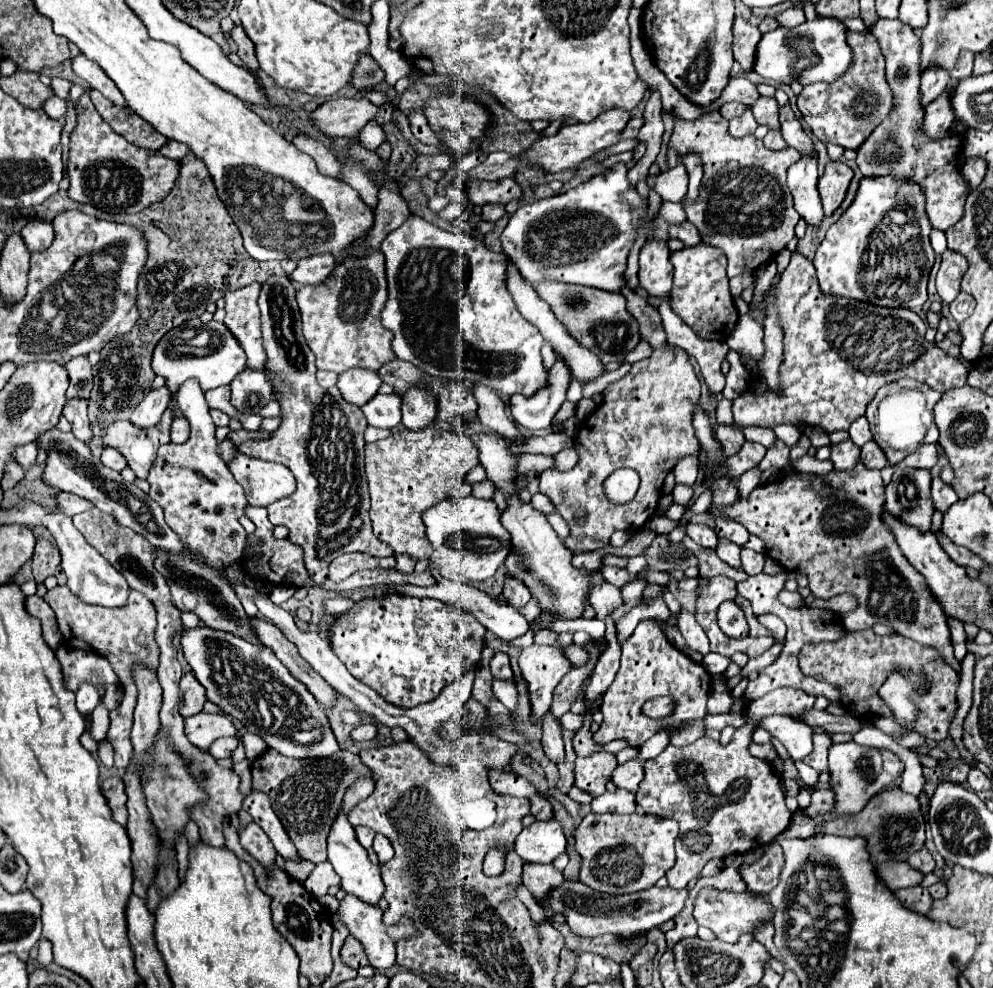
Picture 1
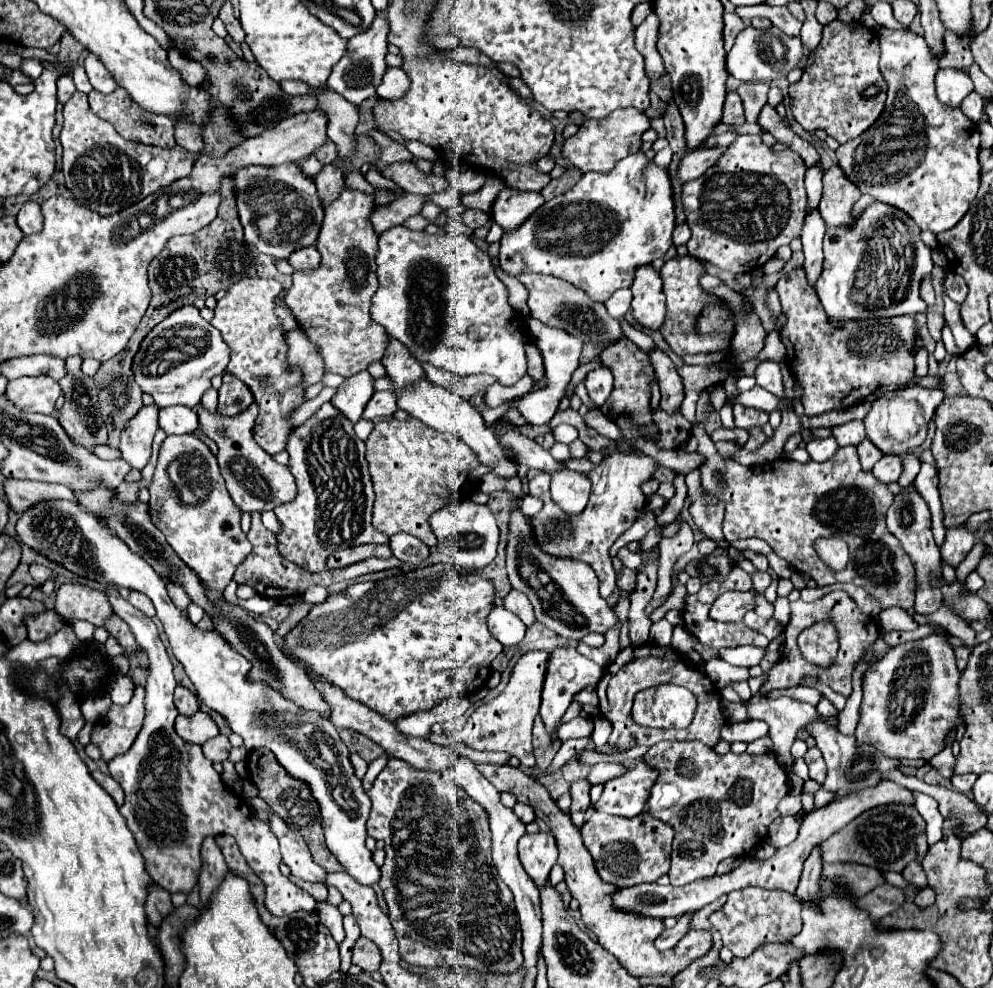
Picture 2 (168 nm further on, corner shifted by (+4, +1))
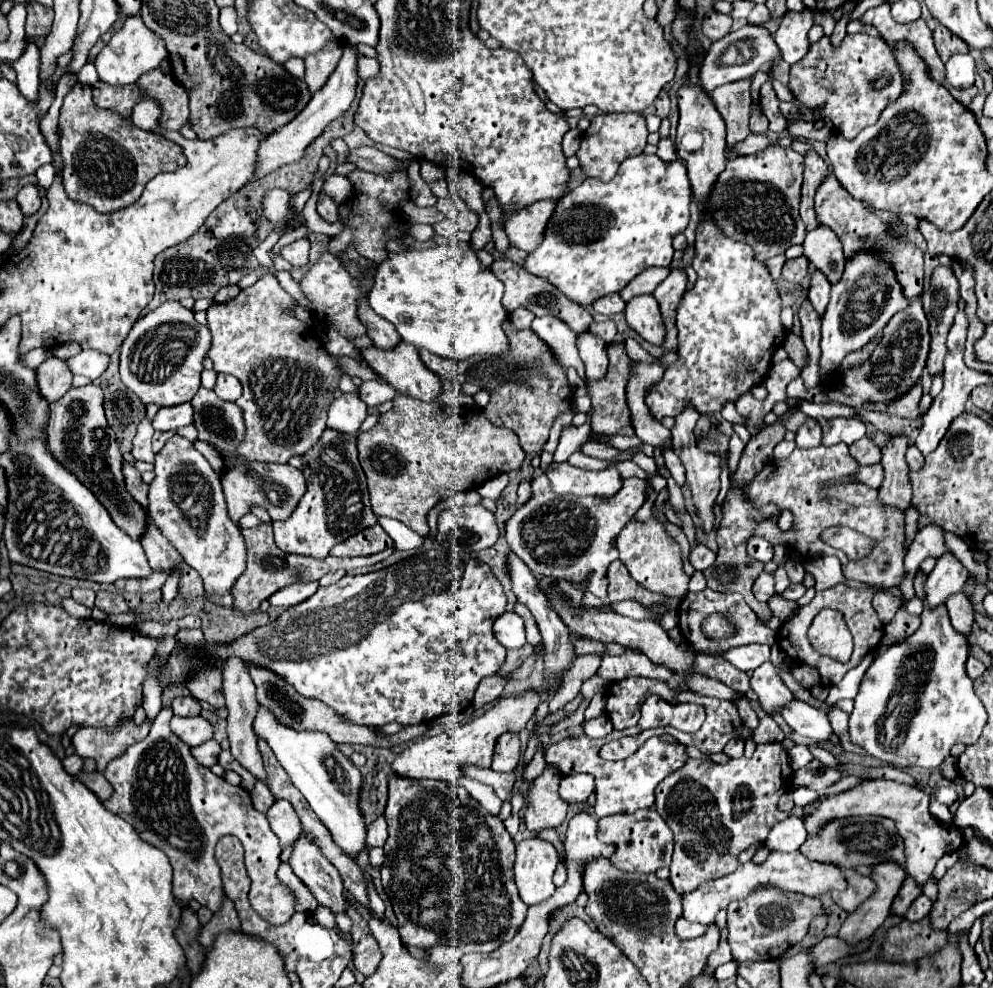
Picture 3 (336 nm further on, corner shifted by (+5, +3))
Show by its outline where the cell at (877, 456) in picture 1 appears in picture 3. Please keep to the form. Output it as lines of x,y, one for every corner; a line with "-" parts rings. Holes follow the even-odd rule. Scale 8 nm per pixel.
862,437
860,441
850,445
850,455
860,463
860,465
874,465
880,463
880,447
876,447
868,437

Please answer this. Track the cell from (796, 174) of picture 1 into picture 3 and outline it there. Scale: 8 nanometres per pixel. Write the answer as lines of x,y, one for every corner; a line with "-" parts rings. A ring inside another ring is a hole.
816,269
810,275
808,297
810,297
810,303
814,305
814,309
818,311
818,315
822,315
824,309
826,309
826,301
830,299
830,283
828,283
826,275
820,269

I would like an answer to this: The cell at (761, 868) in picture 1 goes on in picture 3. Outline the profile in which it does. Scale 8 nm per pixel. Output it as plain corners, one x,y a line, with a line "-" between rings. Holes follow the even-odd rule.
864,779
850,791
826,797
820,807
816,807
806,817
806,831
810,837
816,837
830,821
844,819
844,817
858,817
858,815
882,815
890,817
898,825
898,833
904,839
906,845
906,871
918,881
918,885
924,885
926,879
932,875
934,865
944,853
958,851
964,843
964,837
960,835
958,827
940,823
930,811
928,811
928,795
916,787
900,785
896,781
884,781
884,779

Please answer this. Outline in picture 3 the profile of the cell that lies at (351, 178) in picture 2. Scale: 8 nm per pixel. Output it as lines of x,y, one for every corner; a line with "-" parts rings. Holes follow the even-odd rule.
332,173
326,181
324,181
324,187
322,187
324,193
328,193
330,197
334,197
336,203
346,203
350,201
350,197
354,195
354,185
350,179
346,177
340,177
336,179
336,173

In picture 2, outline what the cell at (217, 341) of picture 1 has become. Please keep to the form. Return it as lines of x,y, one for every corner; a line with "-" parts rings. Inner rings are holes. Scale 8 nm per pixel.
179,307
179,311
167,315
167,319
155,325
143,339
133,359
133,379
143,393
153,397
157,407
195,407
201,395
211,387
211,377
225,373
229,353
221,333
199,315
197,307

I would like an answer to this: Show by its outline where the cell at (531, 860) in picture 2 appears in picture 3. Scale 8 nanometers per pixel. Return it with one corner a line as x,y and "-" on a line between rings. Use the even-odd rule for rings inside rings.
540,837
524,839
516,845
514,877
526,905
548,899
554,893
552,875
558,865
556,847

